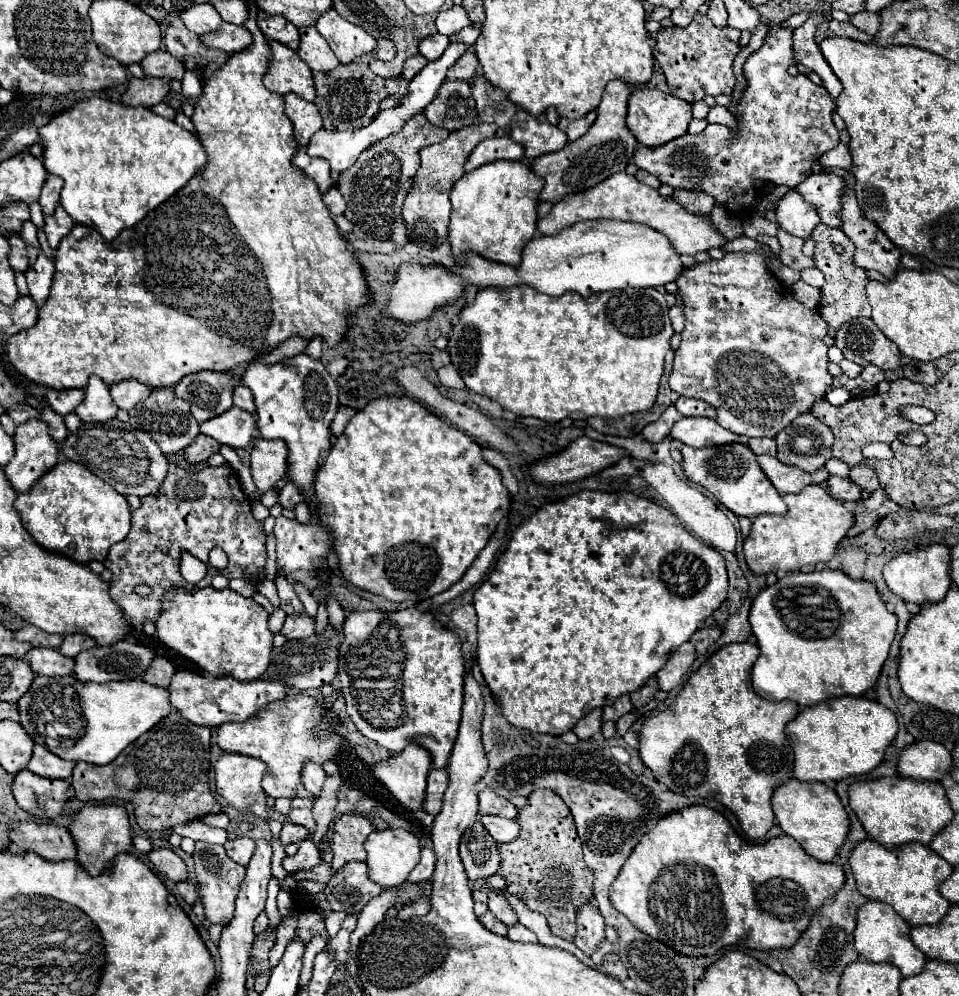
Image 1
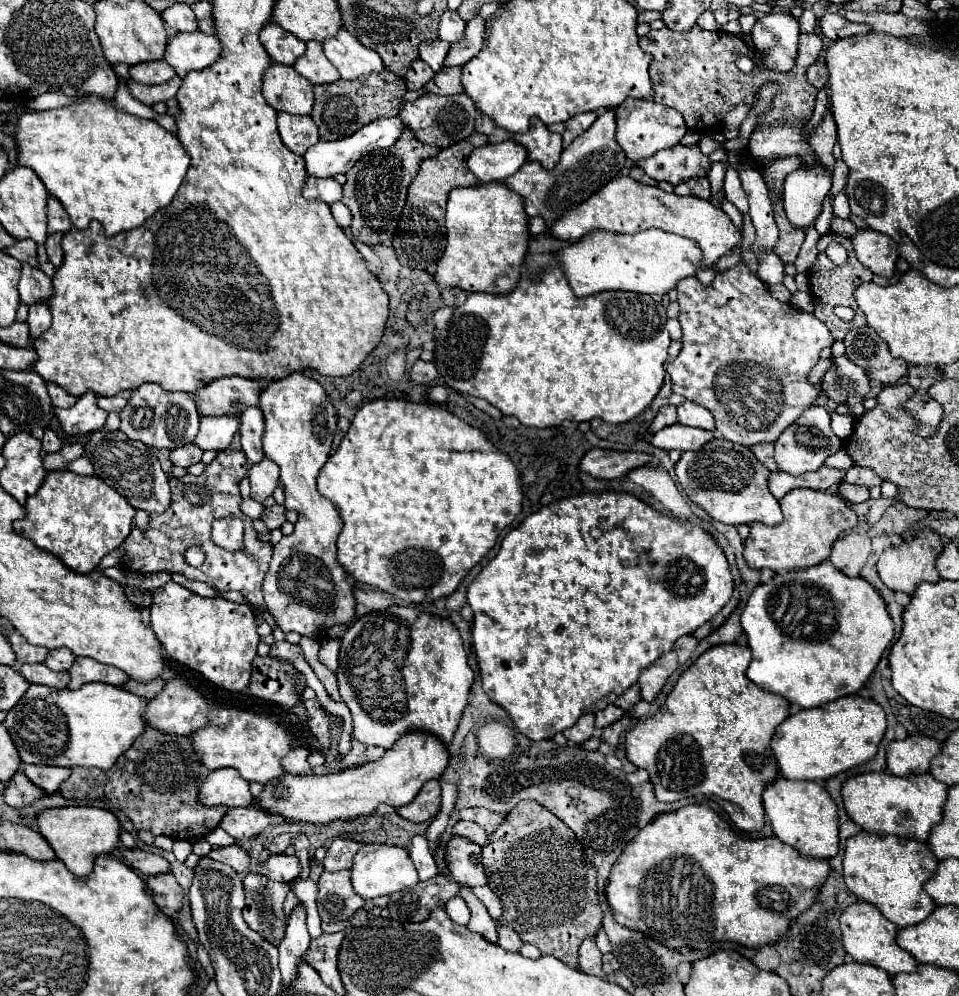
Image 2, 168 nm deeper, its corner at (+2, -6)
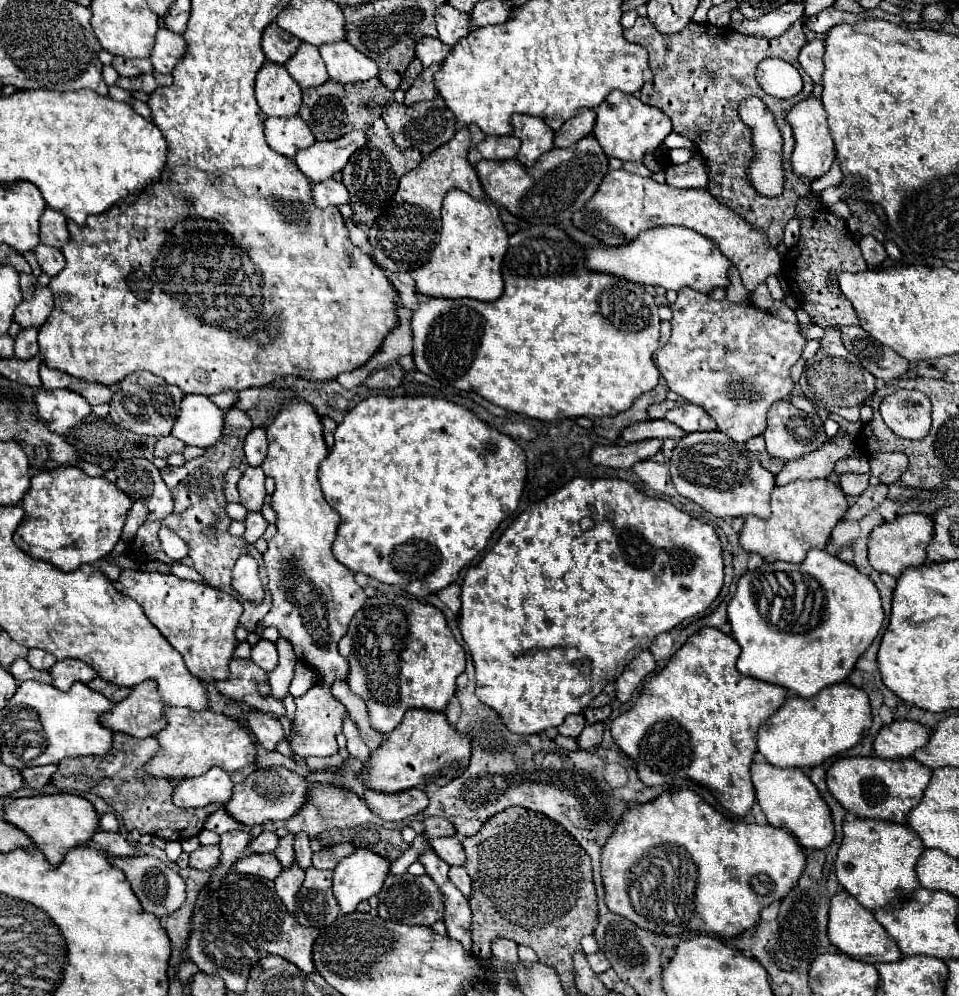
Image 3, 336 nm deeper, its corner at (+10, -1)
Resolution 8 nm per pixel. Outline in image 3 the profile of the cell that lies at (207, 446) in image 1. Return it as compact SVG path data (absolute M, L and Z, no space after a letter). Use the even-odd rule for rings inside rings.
M166 436L166 438L158 438L156 448L154 448L154 456L166 458L168 454L182 454L182 450L184 450L184 444L178 438Z

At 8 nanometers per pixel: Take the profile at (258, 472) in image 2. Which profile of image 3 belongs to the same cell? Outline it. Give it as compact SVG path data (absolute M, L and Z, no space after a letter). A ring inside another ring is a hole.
M246 468L238 482L238 492L240 492L240 504L248 512L258 512L264 504L264 472L262 468Z

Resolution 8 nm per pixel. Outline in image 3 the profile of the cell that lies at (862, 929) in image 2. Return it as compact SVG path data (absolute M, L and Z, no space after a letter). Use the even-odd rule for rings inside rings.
M838 892L830 900L830 916L828 916L828 938L832 946L836 946L840 952L858 958L868 964L876 962L896 962L902 958L896 942L886 934L886 930L878 924L874 914L866 910L858 900L854 900L848 892Z

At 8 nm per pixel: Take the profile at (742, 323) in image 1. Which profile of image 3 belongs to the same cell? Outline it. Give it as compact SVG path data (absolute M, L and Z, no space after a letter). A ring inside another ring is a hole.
M682 288L678 292L672 314L672 336L668 344L656 352L656 366L670 390L686 402L702 406L716 420L718 430L728 434L734 442L746 442L748 438L764 434L768 408L774 402L792 396L794 382L790 378L790 368L800 360L802 348L808 342L800 332L802 326L774 318L770 312L750 304L732 304L728 300L716 302L708 294L692 288Z

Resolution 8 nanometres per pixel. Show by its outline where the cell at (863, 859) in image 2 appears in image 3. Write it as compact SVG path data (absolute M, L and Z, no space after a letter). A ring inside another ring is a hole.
M856 816L844 822L844 838L836 858L838 882L868 910L890 906L908 898L920 886L916 878L916 862L922 850L922 840L908 826Z

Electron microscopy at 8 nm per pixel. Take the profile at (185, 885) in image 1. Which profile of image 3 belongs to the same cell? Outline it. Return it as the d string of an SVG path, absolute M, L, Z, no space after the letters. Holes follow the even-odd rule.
M128 856L128 858L108 858L108 860L112 862L112 866L116 866L118 870L126 874L126 880L132 886L132 892L136 894L136 898L140 900L142 908L148 914L154 914L156 918L164 918L164 916L174 914L184 904L186 884L180 878L180 874L168 864L164 864L162 860L154 856Z

